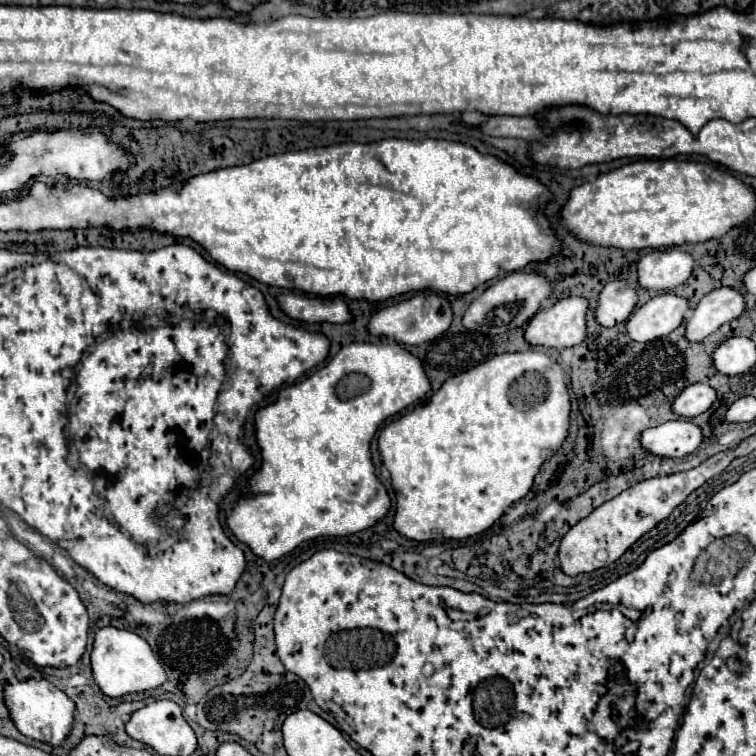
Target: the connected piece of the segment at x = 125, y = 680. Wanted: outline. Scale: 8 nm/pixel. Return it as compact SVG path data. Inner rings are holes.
M113 626L101 628L95 634L93 640L93 652L91 652L91 666L93 666L93 678L101 692L109 698L121 698L127 694L137 694L145 690L153 690L165 684L167 676L161 666L161 662L155 658L151 646L129 630L119 630Z

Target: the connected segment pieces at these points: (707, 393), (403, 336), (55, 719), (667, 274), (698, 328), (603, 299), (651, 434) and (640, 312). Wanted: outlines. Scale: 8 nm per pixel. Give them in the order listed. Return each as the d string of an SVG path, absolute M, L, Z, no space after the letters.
M697 382L697 384L687 386L687 388L675 398L675 402L673 402L673 412L675 412L677 416L683 416L683 418L693 418L693 416L699 416L699 414L703 414L705 410L709 410L715 400L717 400L715 388L711 388L709 384Z
M425 292L425 294L415 294L409 300L401 300L389 308L379 310L369 322L369 332L375 336L393 338L399 344L413 346L413 344L423 344L423 342L429 342L441 336L451 326L451 320L453 320L451 302L443 298L443 294Z
M31 678L25 682L15 682L15 684L5 682L5 704L9 708L11 720L15 722L17 730L25 734L27 738L33 738L51 746L61 746L73 728L75 702L47 680Z
M679 248L653 250L639 260L639 284L647 290L673 290L693 272L695 260Z
M735 288L709 292L687 316L687 340L701 342L723 324L739 318L745 310L745 296Z
M613 280L603 288L599 296L595 318L601 326L615 326L619 322L625 322L629 314L635 310L635 306L637 306L635 288L625 280Z
M673 420L661 426L649 428L641 436L645 450L665 456L665 458L683 458L693 454L703 442L703 432L691 420Z
M673 292L659 294L631 314L627 322L627 334L635 342L651 342L655 338L667 336L681 326L687 310L687 298L677 296Z

